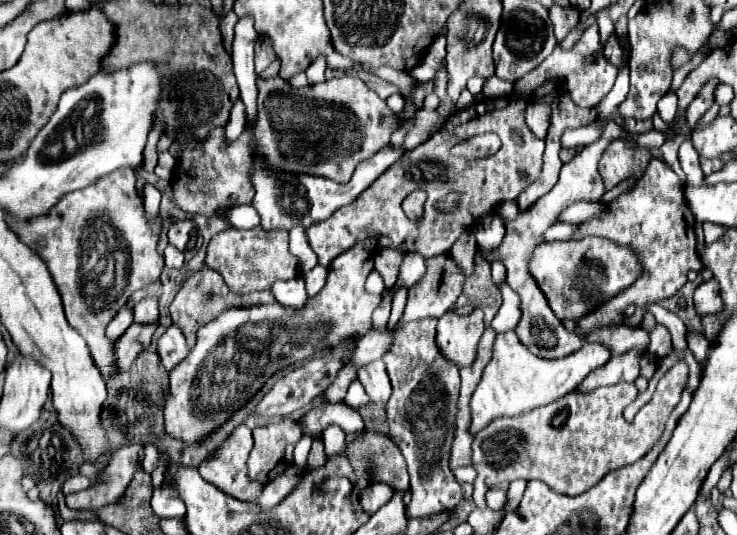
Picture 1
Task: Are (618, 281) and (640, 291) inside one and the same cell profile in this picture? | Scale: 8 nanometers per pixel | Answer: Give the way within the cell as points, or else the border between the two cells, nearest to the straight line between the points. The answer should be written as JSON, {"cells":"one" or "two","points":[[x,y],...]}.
{"cells":"two","points":[[640,261],[643,267],[642,277],[629,289],[626,289],[625,292],[621,292],[610,302],[603,304]]}

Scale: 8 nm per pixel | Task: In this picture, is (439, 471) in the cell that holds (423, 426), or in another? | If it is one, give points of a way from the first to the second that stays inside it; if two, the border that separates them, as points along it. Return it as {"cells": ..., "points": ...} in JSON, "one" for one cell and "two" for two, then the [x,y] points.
{"cells":"one","points":[[425,449]]}

